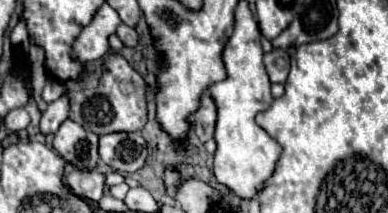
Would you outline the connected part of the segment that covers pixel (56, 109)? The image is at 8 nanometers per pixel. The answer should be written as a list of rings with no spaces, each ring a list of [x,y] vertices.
[[[66,94],[50,102],[48,108],[42,112],[42,120],[40,120],[40,126],[44,126],[44,134],[54,134],[58,126],[68,118],[68,112],[70,112],[70,98]]]

